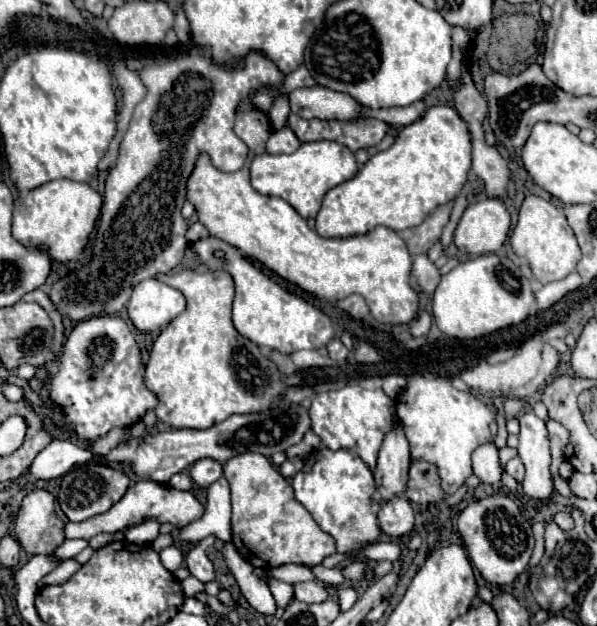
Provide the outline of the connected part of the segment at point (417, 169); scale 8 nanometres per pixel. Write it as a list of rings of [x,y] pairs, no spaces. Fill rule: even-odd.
[[[432,106],[420,120],[404,128],[388,150],[372,156],[352,180],[334,186],[324,196],[322,208],[316,216],[316,232],[322,238],[350,238],[368,234],[376,226],[388,226],[392,230],[414,228],[422,224],[422,220],[426,220],[426,216],[430,216],[430,212],[434,212],[438,206],[452,202],[460,194],[468,178],[470,160],[472,142],[466,122],[452,106]]]

